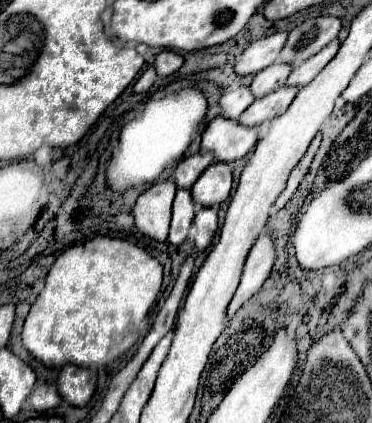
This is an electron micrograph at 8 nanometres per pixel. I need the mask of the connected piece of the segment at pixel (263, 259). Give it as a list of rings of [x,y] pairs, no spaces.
[[[261,234],[257,238],[257,242],[253,244],[249,256],[247,256],[247,262],[245,262],[245,268],[243,268],[243,276],[241,276],[241,284],[227,308],[227,314],[233,316],[241,304],[245,300],[249,300],[261,286],[263,282],[271,276],[271,268],[275,264],[275,258],[277,258],[277,250],[275,250],[275,240],[271,234]]]

